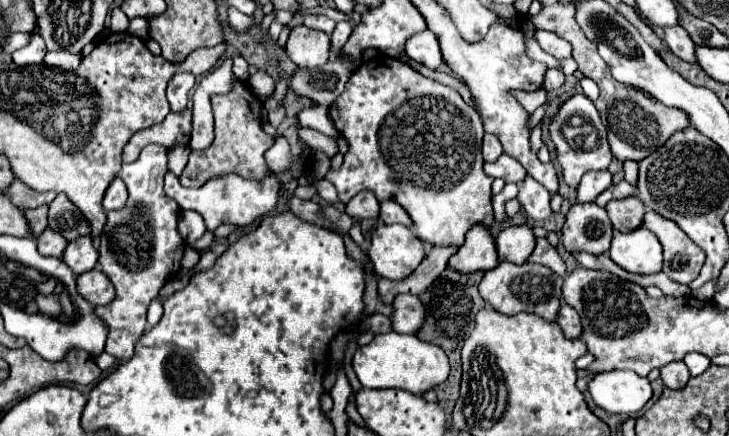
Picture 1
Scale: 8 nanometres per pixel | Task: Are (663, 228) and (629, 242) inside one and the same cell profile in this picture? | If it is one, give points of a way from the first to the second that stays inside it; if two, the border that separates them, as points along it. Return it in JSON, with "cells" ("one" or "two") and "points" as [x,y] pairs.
{"cells":"two","points":[[643,226],[651,231],[653,235],[656,235],[657,239],[661,242],[664,257],[662,272]]}

